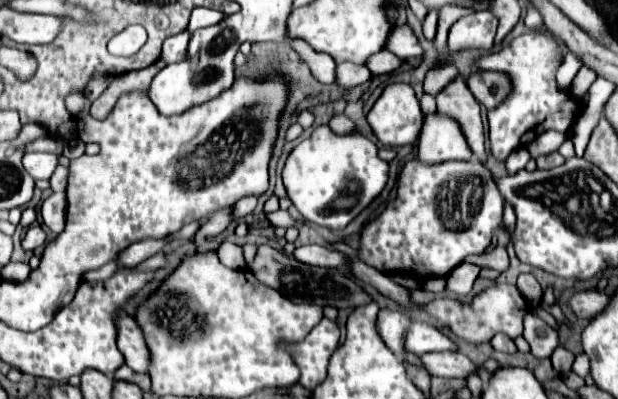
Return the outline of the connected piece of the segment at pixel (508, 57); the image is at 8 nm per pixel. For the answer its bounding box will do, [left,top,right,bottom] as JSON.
[477,30,581,162]

